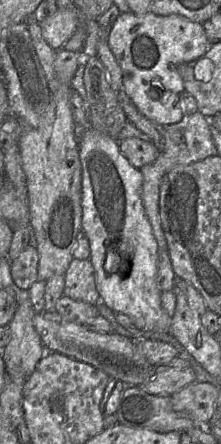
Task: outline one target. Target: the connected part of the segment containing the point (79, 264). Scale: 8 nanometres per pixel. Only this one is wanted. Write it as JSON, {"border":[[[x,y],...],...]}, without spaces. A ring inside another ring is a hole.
{"border":[[[89,258],[72,259],[65,273],[63,295],[89,304],[97,304],[100,301],[94,268]]]}

